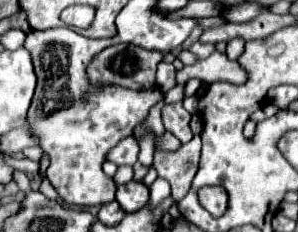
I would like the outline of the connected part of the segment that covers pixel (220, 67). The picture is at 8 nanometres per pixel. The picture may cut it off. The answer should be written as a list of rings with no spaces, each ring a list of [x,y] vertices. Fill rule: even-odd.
[[[214,52],[208,58],[196,62],[194,66],[184,66],[184,70],[178,70],[176,84],[184,86],[190,78],[200,78],[206,84],[226,80],[232,84],[244,84],[246,82],[246,70],[238,64],[226,58],[226,54]]]

